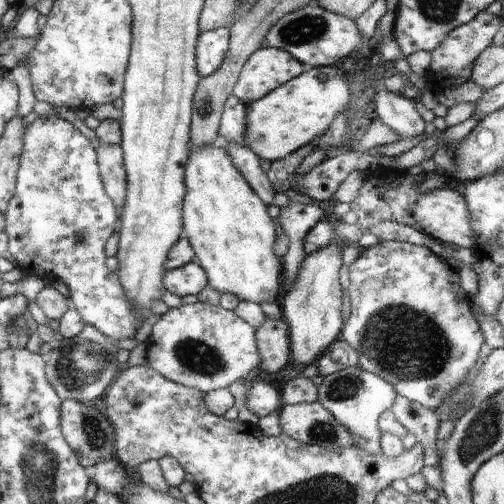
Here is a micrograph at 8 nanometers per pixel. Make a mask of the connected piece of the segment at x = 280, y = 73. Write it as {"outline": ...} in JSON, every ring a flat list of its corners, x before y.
{"outline":[[261,47,246,60,232,94,246,105,253,104,307,70,284,50]]}

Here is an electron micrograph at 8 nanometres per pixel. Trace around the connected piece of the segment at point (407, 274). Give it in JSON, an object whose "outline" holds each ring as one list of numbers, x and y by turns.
{"outline":[[379,241,378,244,371,248,362,250,360,257,349,268,349,278,348,296,352,301,352,312,350,312,348,320,344,322,340,338,346,340,358,352,358,365,360,368,364,368,366,372,372,372,382,380,386,380,388,384,392,384,392,388,396,390,396,395,400,395,410,400,410,402,420,404,420,406,424,406,428,410,438,412,440,404,458,388,458,384,466,382,470,370,474,368,474,364,477,364,478,359,486,350,481,327,475,320,474,314,472,314,472,300,469,299,468,294,460,284,460,276,455,265,443,258,438,258,436,254,432,254,428,248,422,248,422,246,412,245,404,241]]}

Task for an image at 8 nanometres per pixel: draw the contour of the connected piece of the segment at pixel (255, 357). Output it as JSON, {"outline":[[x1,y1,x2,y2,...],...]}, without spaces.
{"outline":[[201,301,170,308,152,326,146,357,148,366,167,380,196,388,205,394,228,388,240,378,252,377,252,370,260,366,260,354,252,326,241,320,234,311]]}

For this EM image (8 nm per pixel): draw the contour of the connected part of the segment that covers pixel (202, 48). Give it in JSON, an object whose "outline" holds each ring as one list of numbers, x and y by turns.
{"outline":[[230,27,202,30,195,50,199,76,208,77,216,72,230,48]]}

